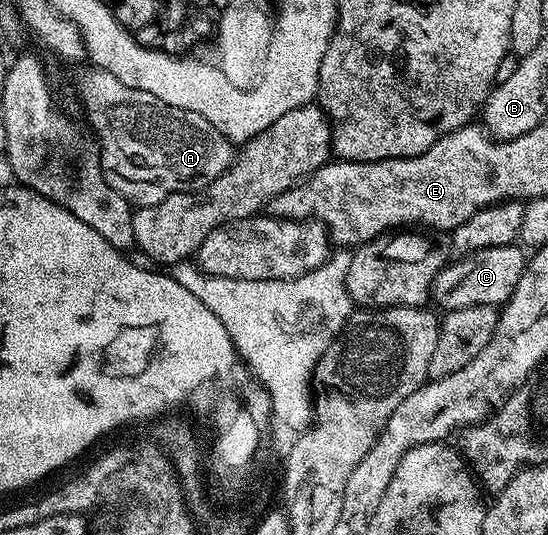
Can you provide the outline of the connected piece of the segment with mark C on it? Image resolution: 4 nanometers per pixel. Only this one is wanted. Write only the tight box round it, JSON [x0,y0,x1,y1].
[431,244,528,310]

